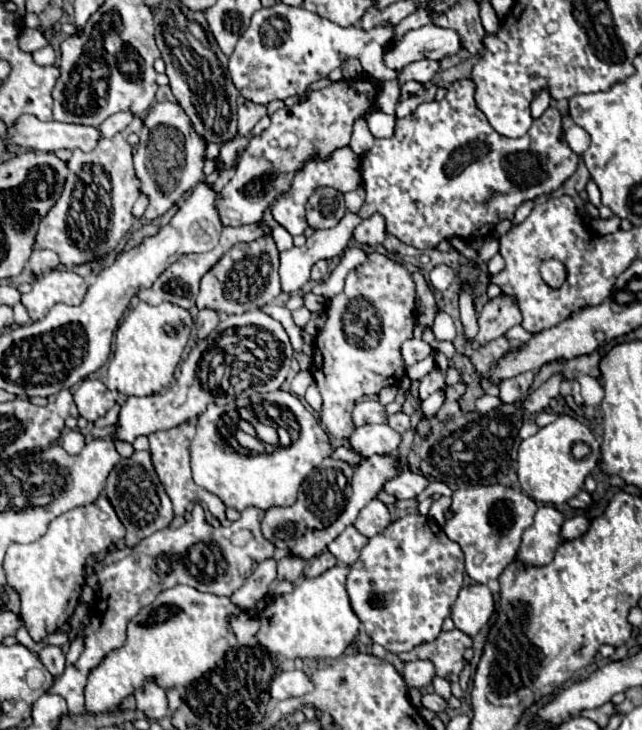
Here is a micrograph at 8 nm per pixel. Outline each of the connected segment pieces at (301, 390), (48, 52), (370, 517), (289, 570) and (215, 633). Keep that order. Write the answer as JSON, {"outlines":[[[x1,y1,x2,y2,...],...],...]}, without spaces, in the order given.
{"outlines":[[[301,370,301,372,293,378,293,382,291,382,291,392,297,394,299,398,303,398,303,396,305,396,305,390,311,386,311,382,313,382,311,372,309,372,309,370]],[[51,46,35,50,31,56,33,56,33,62,39,64,39,66,49,66,49,64,55,62,55,50]],[[371,500,371,502,359,512,359,516,357,516,357,520,355,520,355,528,357,528,363,536,371,538,371,536,383,532,383,530,389,526,389,522,391,522,391,514,389,514,387,506,385,506,381,500]],[[287,554,283,556,279,562,277,562,277,574,281,580,289,580,289,582,295,582,301,574,303,574,303,568,305,568,307,560,299,558,299,556,293,556,293,554]],[[175,586,161,592,153,604,131,618,125,644,119,650,111,650,87,676,87,714,121,712,123,700,147,682,155,682,165,690,183,688,195,678,215,670,227,650,237,646,237,638,229,628,229,616,233,614,241,614,241,608,229,598,205,594,191,586]]]}

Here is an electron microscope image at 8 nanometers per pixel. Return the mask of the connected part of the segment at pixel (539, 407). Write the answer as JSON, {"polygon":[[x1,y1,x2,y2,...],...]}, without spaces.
{"polygon":[[555,374,551,376,545,384,541,384,535,392,531,392,523,402,521,402,521,408,529,414,539,414,543,412,547,406,549,406,549,400,551,398,557,398,559,396,559,384,563,382,563,376,561,374]]}

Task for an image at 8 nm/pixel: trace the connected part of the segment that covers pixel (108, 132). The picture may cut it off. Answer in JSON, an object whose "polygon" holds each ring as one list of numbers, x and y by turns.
{"polygon":[[119,112,119,114,113,114,111,118,107,118,101,126,99,126,99,132,103,138,113,138,117,132,121,132,129,122,131,122,133,114,131,112]]}

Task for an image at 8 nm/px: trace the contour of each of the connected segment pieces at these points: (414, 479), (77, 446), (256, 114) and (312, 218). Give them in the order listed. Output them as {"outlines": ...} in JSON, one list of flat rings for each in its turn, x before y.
{"outlines":[[[405,470,397,478,393,478,393,480,389,480,385,484,385,492,393,494,397,500,405,500,405,498,419,496,427,486,429,486,427,476,411,472,411,470]],[[69,430,67,434,63,434,61,438,61,446,69,452,69,454,79,454,81,448,85,446,85,438,79,430]],[[243,102,239,106,239,136,251,134,253,126,267,114,267,106,259,106,255,102]],[[321,186,315,190,307,202,307,222,309,226,321,230,335,226,345,214,345,200,343,194,335,188]]]}

